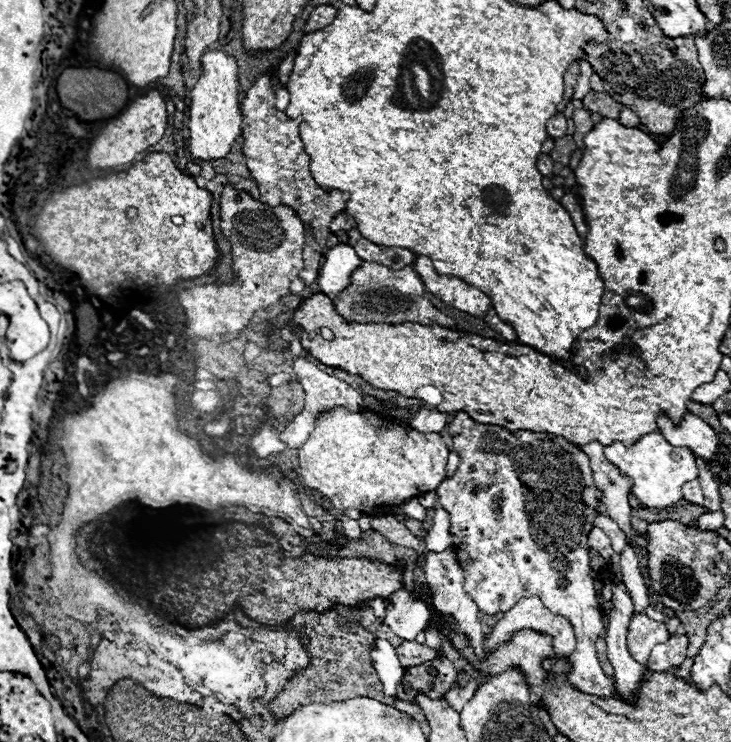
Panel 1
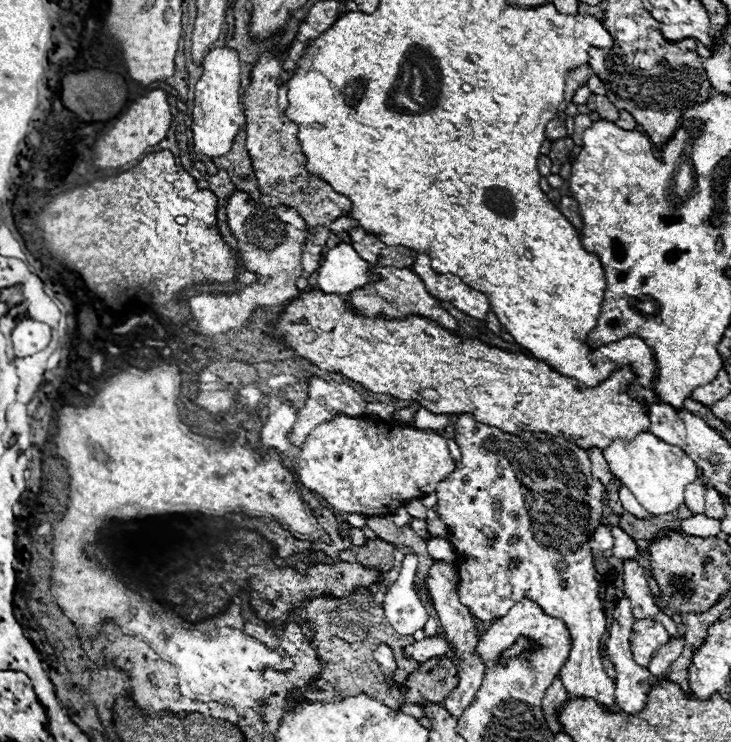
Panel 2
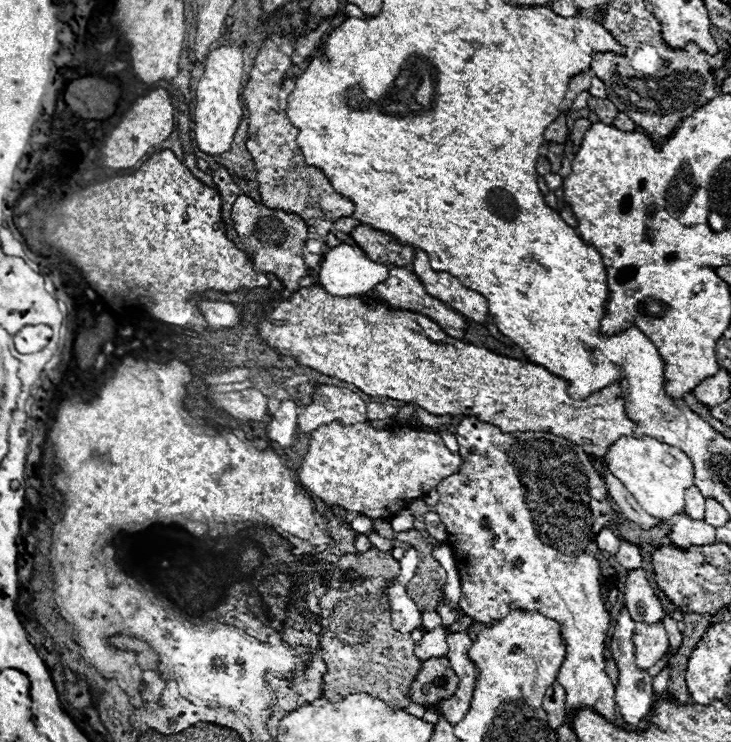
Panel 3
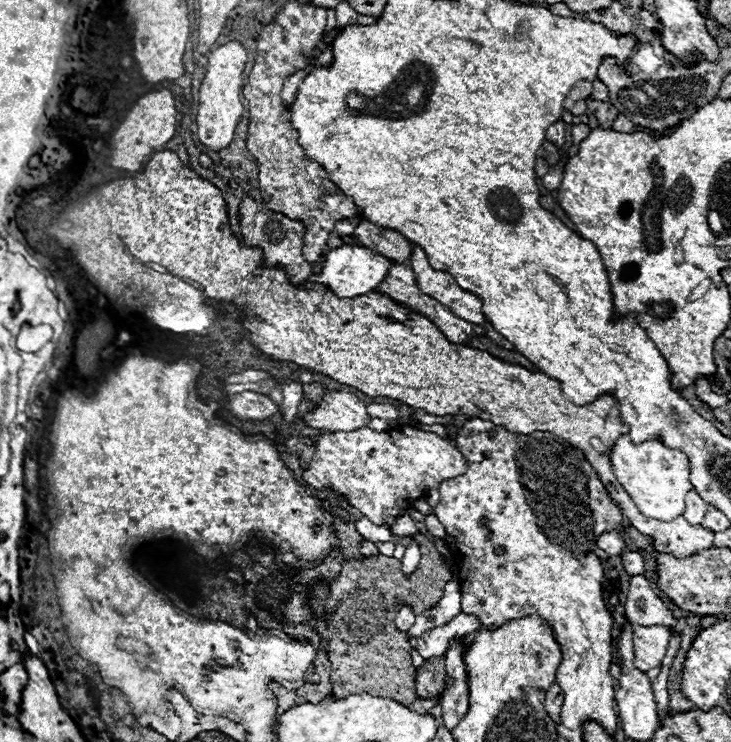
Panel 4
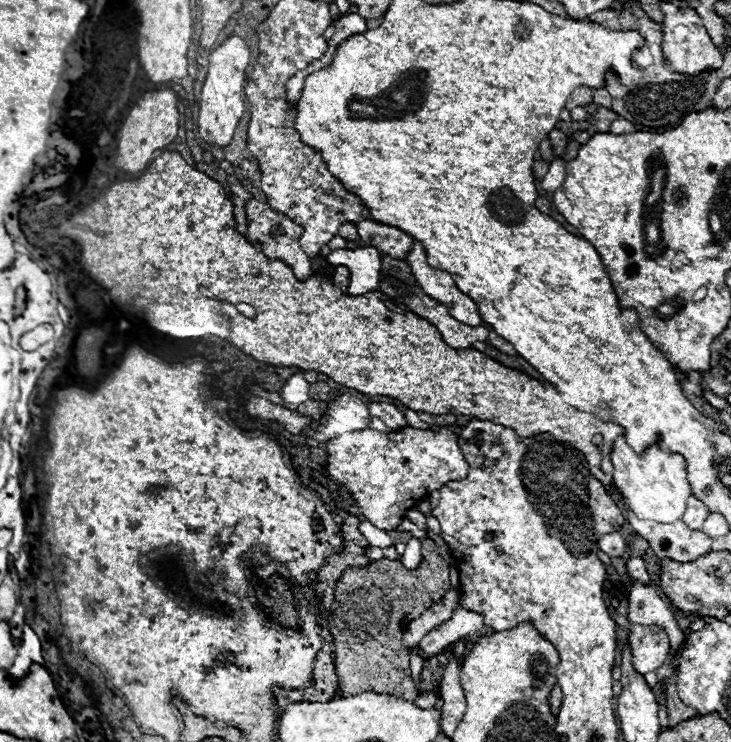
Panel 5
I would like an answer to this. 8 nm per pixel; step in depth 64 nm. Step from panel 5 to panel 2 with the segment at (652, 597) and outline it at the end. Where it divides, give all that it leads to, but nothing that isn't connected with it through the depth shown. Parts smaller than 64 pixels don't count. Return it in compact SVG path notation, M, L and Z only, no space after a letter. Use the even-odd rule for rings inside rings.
M624 560L624 594L632 604L632 614L636 618L654 618L660 610L650 594L644 568L636 560Z

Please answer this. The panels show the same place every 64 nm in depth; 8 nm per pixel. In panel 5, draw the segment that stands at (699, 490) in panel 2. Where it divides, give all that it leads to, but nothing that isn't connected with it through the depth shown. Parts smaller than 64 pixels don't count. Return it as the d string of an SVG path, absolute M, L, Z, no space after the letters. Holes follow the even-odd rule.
M694 494L690 496L688 500L688 506L686 506L686 512L684 512L684 522L688 528L694 528L694 530L702 530L702 524L708 516L708 508L706 504L702 504Z

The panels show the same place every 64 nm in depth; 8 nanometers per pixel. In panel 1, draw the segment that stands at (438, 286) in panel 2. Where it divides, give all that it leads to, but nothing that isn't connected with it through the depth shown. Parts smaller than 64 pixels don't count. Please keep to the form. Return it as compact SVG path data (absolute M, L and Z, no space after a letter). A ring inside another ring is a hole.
M426 256L416 258L414 270L418 272L418 276L424 282L428 292L432 292L444 304L448 304L460 312L472 314L476 318L484 318L492 306L492 300L482 290L466 284L464 280L460 280L456 276L440 276L434 270L432 260Z

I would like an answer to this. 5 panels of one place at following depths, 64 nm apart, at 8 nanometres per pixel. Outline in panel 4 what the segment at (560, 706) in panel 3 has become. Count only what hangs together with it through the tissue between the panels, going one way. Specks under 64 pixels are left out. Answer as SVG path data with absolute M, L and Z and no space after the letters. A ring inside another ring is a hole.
M552 684L552 688L546 692L546 700L544 700L544 708L548 712L548 716L558 722L560 720L560 708L562 708L562 700L564 700L564 694L560 690L558 684Z

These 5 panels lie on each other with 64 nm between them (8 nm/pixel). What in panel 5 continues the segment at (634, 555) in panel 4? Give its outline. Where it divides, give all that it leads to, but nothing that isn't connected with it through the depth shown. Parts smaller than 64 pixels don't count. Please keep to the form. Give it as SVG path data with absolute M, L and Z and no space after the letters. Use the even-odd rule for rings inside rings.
M630 556L628 562L626 562L626 570L630 574L630 578L634 580L640 580L640 582L650 582L650 576L646 572L646 566L644 566L644 560L638 558L638 556Z

